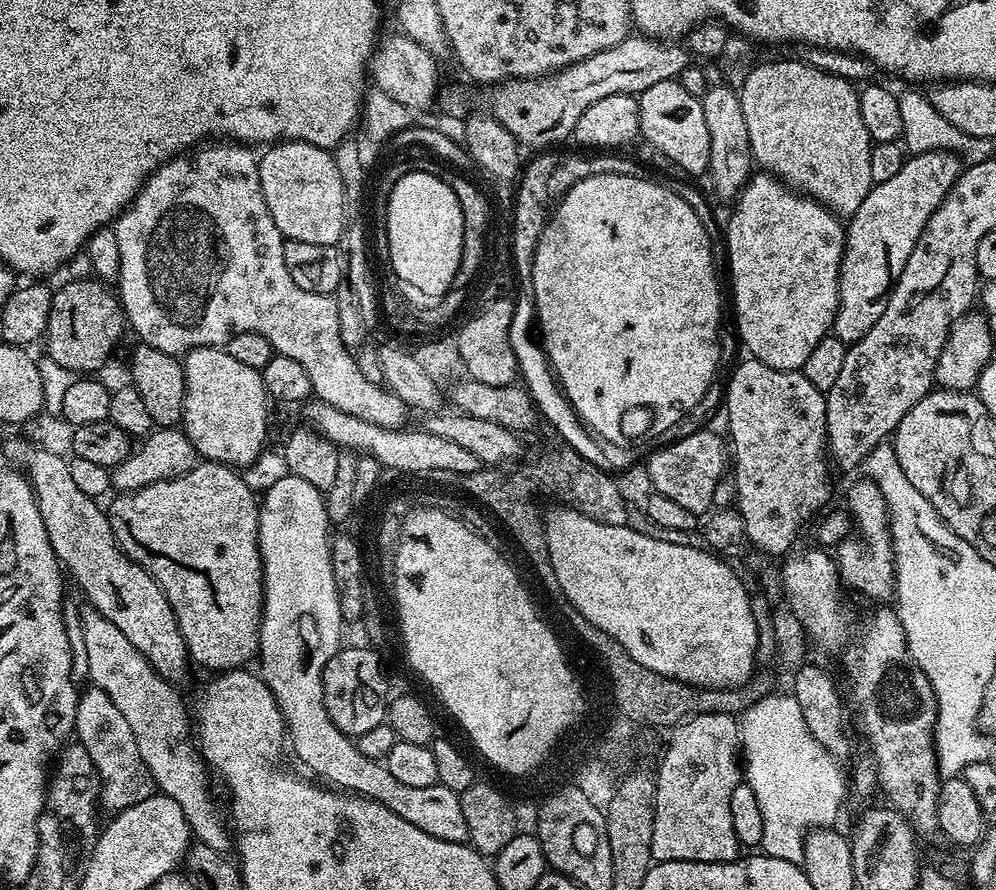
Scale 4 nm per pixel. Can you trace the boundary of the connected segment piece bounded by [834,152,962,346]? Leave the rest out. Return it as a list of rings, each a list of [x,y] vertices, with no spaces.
[[[918,152],[905,159],[902,170],[898,170],[894,178],[881,184],[873,184],[866,198],[862,198],[862,206],[858,206],[856,213],[847,221],[844,253],[840,263],[840,301],[834,334],[843,344],[856,344],[866,334],[870,334],[870,326],[874,326],[874,322],[882,318],[882,310],[886,310],[888,293],[896,285],[896,277],[902,274],[926,222],[930,222],[932,212],[942,206],[961,171],[962,160],[955,152]]]

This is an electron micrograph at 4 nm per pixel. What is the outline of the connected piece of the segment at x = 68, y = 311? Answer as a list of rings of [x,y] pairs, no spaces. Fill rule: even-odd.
[[[99,279],[72,280],[69,284],[58,287],[52,293],[50,318],[46,341],[46,354],[58,366],[77,374],[96,374],[108,360],[112,347],[116,344],[120,328],[121,307],[115,295],[107,292]]]

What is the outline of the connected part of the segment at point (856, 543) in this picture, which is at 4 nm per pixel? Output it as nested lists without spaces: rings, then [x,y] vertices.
[[[867,478],[860,481],[848,492],[848,507],[854,528],[860,536],[849,535],[834,548],[834,559],[840,569],[840,579],[849,589],[861,592],[876,602],[888,602],[896,591],[896,562],[892,550],[892,532],[888,528],[888,507],[875,482]]]

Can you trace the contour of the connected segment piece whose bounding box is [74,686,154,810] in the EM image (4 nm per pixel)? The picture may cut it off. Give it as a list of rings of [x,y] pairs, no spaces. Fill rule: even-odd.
[[[89,686],[79,693],[76,701],[75,739],[90,754],[90,762],[94,762],[98,777],[98,800],[102,805],[119,810],[129,808],[154,794],[154,781],[146,762],[136,749],[134,734],[130,734],[130,726],[118,710],[118,706],[101,688]]]

